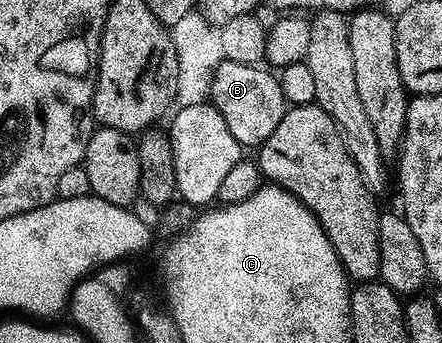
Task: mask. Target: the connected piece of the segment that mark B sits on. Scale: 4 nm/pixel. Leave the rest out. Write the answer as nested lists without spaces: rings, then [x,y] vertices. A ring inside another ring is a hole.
[[[224,60],[215,70],[210,84],[208,101],[219,112],[219,116],[223,116],[227,128],[231,128],[231,136],[235,136],[235,140],[243,148],[260,148],[267,136],[275,132],[287,109],[278,75],[268,69],[261,69],[260,65],[248,66]]]

